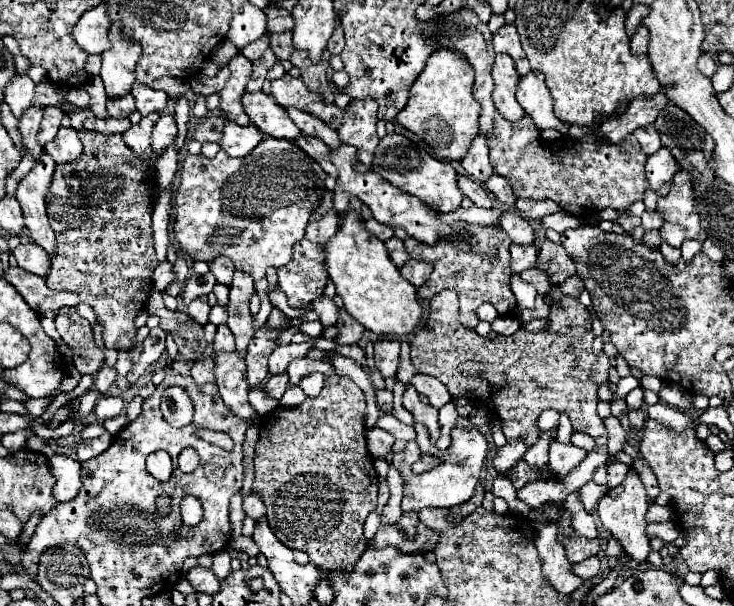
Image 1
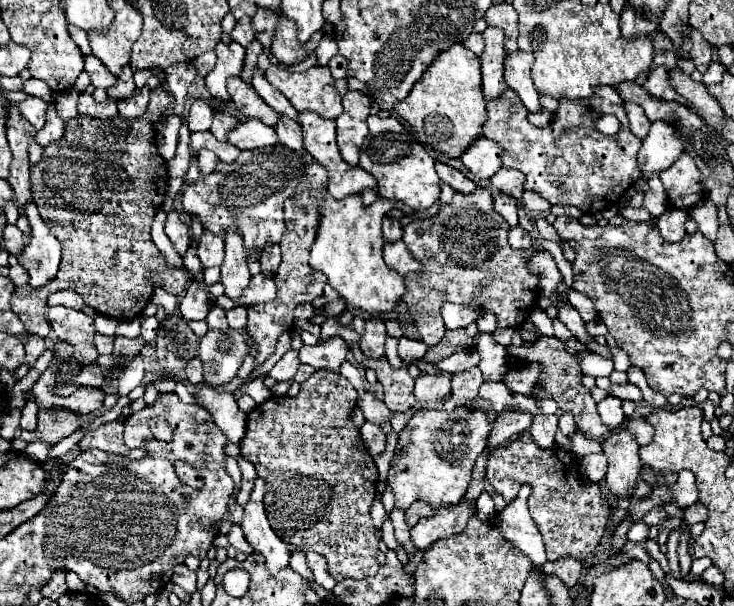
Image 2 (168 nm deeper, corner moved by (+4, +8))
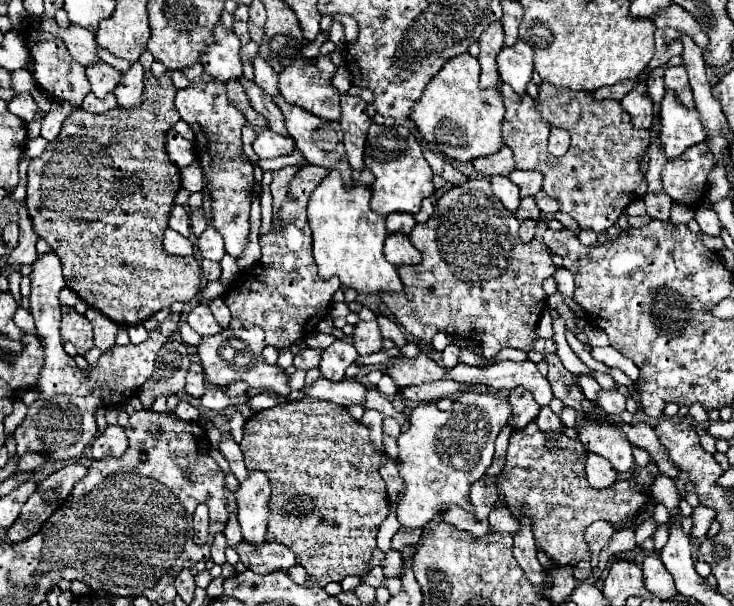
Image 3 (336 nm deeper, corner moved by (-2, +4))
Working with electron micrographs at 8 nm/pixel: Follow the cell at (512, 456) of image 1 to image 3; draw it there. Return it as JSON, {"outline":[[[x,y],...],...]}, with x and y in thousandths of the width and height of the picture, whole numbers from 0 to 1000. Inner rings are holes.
{"outline":[[[706,637],[696,642],[693,662],[699,668],[699,682],[693,688],[693,701],[702,708],[715,708],[715,701],[721,695],[726,695],[734,682],[734,668],[726,658],[726,652],[715,642],[715,639]]]}

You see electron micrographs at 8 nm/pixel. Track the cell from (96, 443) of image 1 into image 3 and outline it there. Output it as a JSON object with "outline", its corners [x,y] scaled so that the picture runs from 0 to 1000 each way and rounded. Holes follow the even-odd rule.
{"outline":[[[149,701],[127,731],[127,754],[165,754],[173,741],[173,721],[170,708],[162,701]]]}

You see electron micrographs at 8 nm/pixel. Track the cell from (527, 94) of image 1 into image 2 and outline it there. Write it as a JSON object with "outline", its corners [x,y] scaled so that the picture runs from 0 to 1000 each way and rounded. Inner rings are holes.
{"outline":[[[702,84],[702,87],[691,91],[688,134],[707,157],[707,163],[713,167],[718,183],[732,186],[740,177],[734,170],[734,153],[723,134],[723,101],[726,101],[723,87],[715,87],[715,84]]]}

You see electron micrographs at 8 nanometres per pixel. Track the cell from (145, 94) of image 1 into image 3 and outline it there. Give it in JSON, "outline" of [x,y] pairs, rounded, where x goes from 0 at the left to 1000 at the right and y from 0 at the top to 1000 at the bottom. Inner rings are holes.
{"outline":[[[132,101],[132,107],[119,107],[116,120],[124,137],[124,150],[135,163],[140,163],[146,153],[157,150],[157,144],[162,140],[162,130],[165,130],[165,120],[140,101]]]}

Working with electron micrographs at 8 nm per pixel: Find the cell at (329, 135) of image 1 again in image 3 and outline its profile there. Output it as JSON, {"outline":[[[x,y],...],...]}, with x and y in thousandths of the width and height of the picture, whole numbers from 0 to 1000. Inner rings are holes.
{"outline":[[[347,94],[345,97],[345,120],[347,120],[347,127],[345,127],[345,134],[356,144],[356,147],[361,147],[369,160],[375,160],[377,153],[380,153],[380,147],[377,147],[377,120],[369,114],[369,107],[358,97],[358,94]]]}

